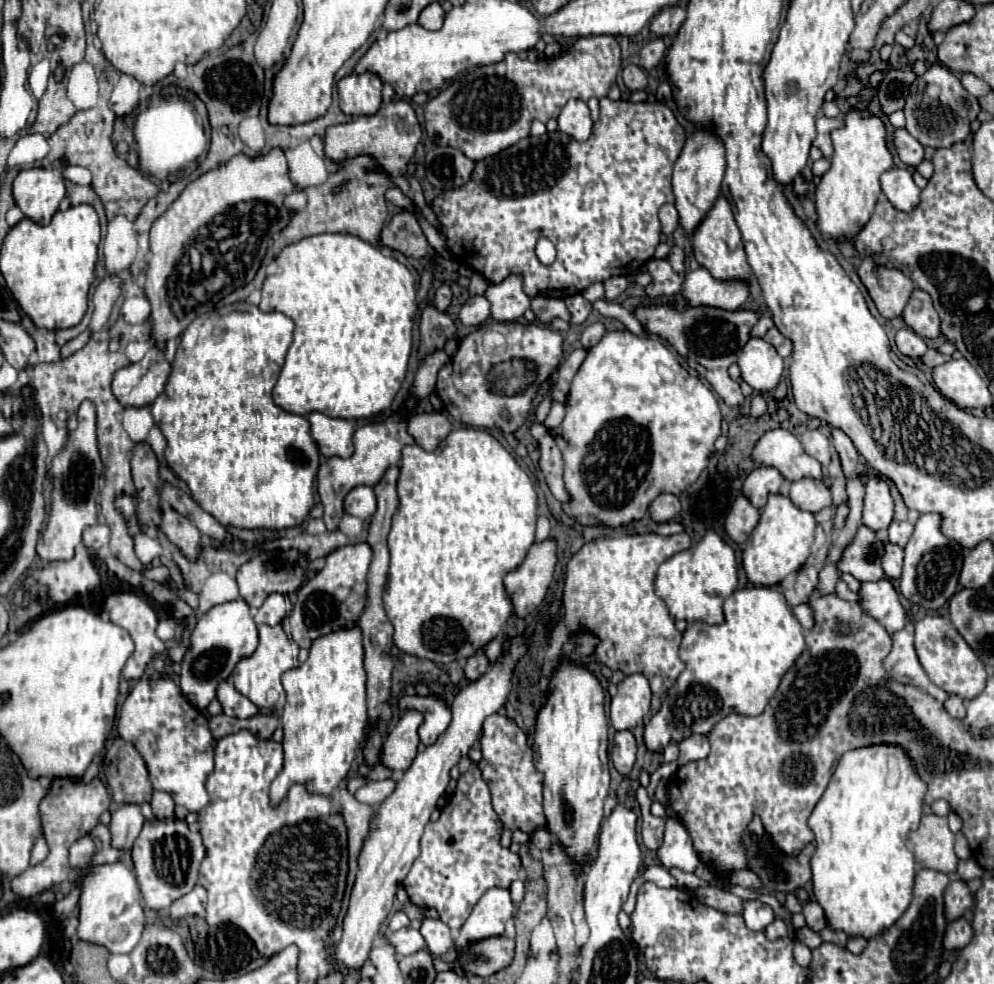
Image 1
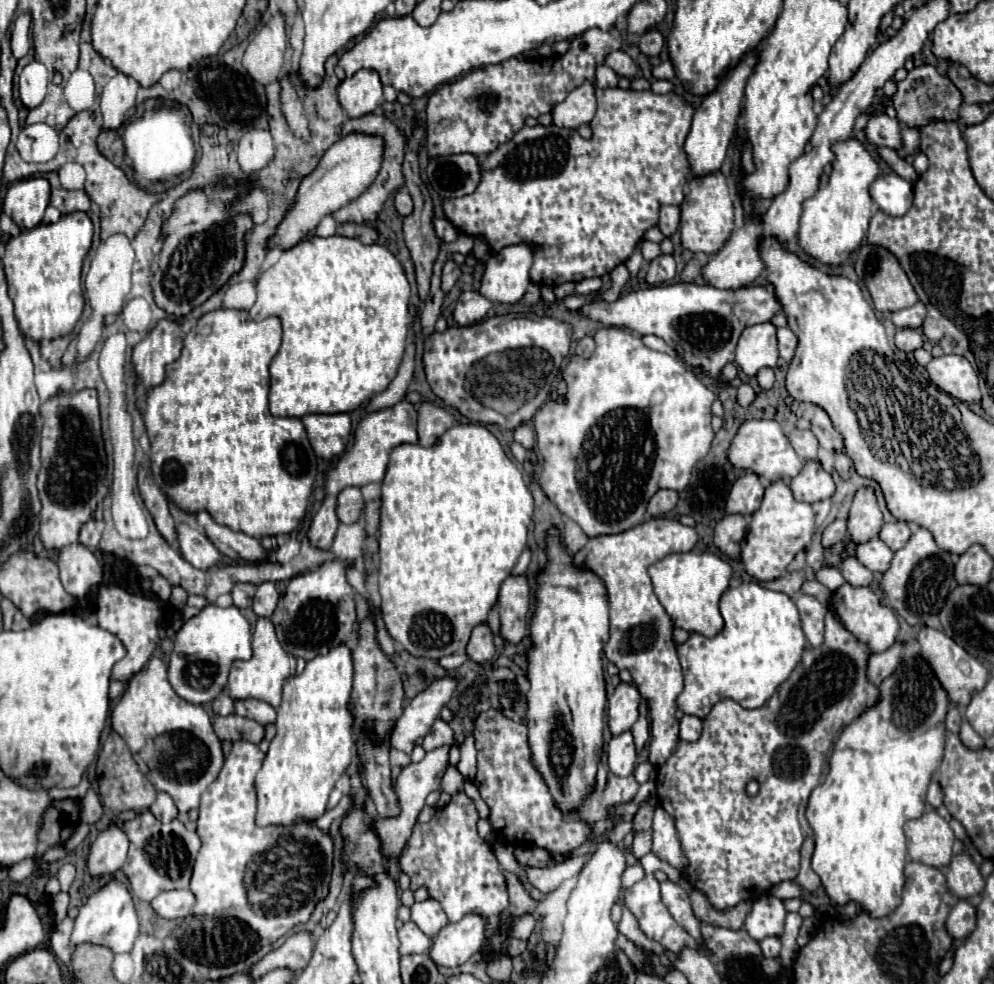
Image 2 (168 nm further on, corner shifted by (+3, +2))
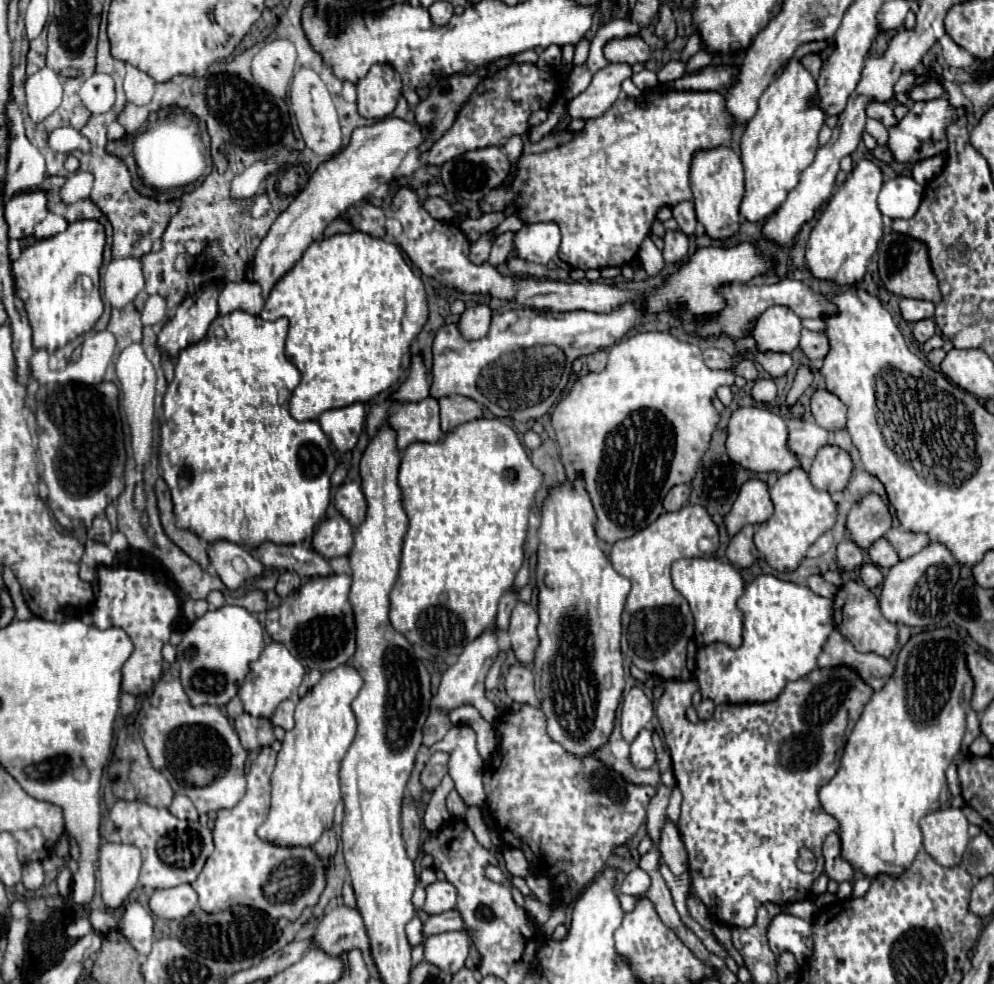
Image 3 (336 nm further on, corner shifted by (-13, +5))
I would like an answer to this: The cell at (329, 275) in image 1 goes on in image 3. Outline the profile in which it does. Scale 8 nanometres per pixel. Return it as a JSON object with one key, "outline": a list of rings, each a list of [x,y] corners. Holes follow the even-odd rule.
{"outline":[[[352,231],[352,233],[344,233],[344,235],[334,235],[334,237],[324,239],[324,241],[314,241],[304,251],[302,259],[274,285],[270,297],[266,299],[266,305],[260,313],[260,317],[262,319],[264,317],[286,317],[290,321],[290,329],[288,329],[288,337],[286,337],[286,357],[302,373],[302,381],[294,389],[292,399],[290,399],[290,415],[298,421],[314,421],[320,417],[320,413],[324,413],[328,409],[338,409],[344,405],[352,405],[356,401],[362,401],[362,403],[370,401],[372,397],[376,397],[382,391],[388,391],[392,385],[396,385],[402,379],[402,375],[410,367],[410,345],[416,339],[416,335],[422,331],[422,327],[428,319],[428,305],[426,305],[426,293],[424,293],[422,279],[412,273],[412,269],[408,267],[408,263],[402,257],[402,251],[398,245],[386,243],[386,241],[372,237],[368,233],[362,233],[362,231]]]}

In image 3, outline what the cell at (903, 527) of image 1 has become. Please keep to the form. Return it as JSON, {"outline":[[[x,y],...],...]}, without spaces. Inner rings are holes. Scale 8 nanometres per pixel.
{"outline":[[[890,529],[886,533],[886,539],[892,543],[900,559],[908,559],[930,545],[930,539],[924,533],[908,533],[904,529]]]}

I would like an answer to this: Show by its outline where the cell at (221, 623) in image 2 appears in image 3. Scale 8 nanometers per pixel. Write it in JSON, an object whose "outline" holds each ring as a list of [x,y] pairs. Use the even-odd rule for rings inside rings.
{"outline":[[[224,605],[216,611],[208,611],[183,633],[178,643],[178,665],[180,681],[190,699],[190,705],[214,705],[222,707],[232,697],[236,697],[240,685],[244,683],[250,663],[258,659],[264,641],[262,627],[258,619],[244,607]]]}

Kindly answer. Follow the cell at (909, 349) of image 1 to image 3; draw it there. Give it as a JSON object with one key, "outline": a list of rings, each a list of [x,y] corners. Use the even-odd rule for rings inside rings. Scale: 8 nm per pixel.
{"outline":[[[922,319],[912,329],[918,343],[926,343],[936,333],[936,321],[934,319]]]}

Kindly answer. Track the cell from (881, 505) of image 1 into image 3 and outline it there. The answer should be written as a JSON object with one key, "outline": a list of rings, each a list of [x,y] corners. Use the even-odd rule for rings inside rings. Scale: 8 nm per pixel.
{"outline":[[[870,493],[862,501],[858,501],[850,509],[846,519],[846,529],[850,533],[850,539],[862,549],[868,549],[890,527],[892,527],[892,517],[888,505],[876,493]]]}

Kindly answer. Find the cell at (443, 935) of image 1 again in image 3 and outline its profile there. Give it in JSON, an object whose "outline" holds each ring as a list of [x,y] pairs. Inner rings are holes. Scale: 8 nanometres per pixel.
{"outline":[[[434,881],[426,887],[426,903],[424,903],[424,911],[428,915],[438,915],[444,913],[448,909],[456,907],[456,889],[452,883],[448,881]]]}

